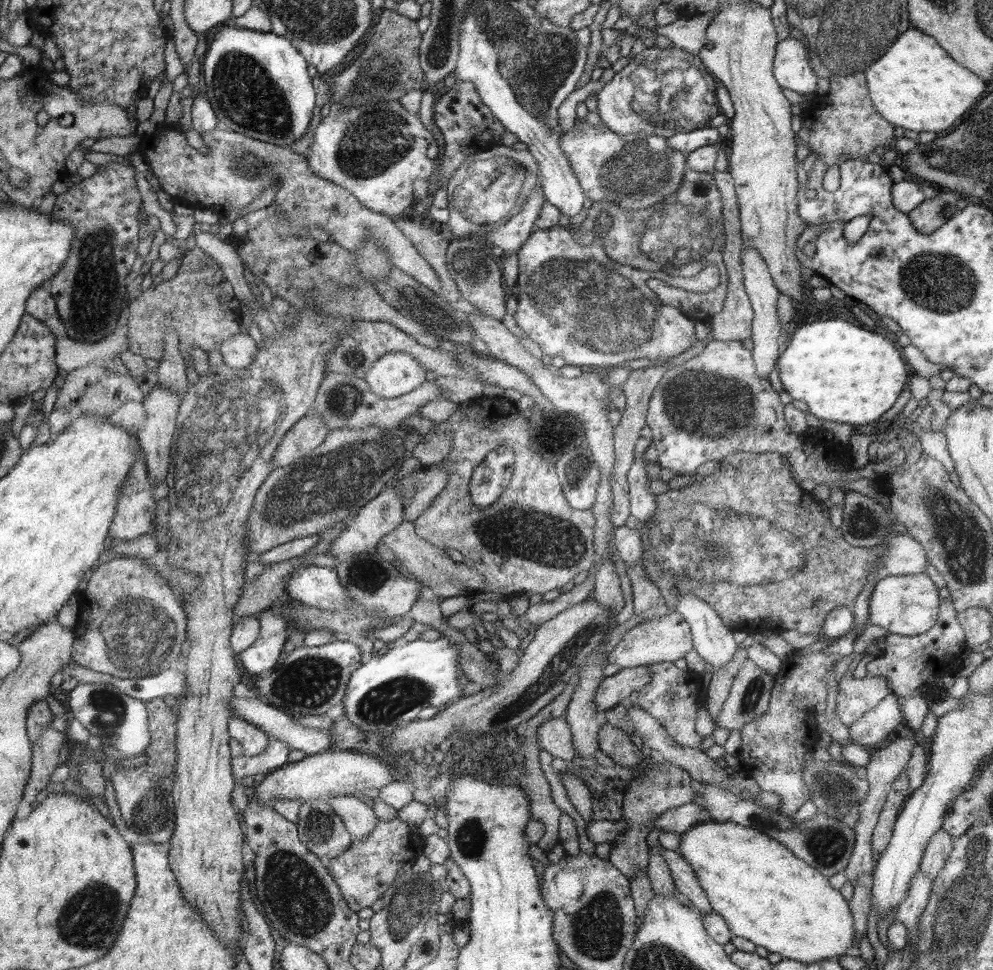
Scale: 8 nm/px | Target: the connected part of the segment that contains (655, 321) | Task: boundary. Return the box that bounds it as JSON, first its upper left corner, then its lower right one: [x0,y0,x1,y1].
[514,213,722,369]

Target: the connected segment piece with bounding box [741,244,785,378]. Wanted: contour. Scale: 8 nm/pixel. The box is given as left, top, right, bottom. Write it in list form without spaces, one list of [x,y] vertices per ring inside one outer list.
[[[743,245],[741,250],[741,261],[743,262],[743,277],[745,292],[754,310],[754,322],[752,322],[751,350],[754,352],[755,364],[759,368],[760,376],[769,378],[774,365],[776,365],[778,355],[780,355],[780,333],[785,328],[784,324],[778,320],[776,310],[778,298],[781,296],[780,291],[773,283],[770,271],[764,260],[757,253],[755,248]]]

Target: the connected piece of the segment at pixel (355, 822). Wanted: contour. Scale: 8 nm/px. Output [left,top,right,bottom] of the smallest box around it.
[325,795,378,842]

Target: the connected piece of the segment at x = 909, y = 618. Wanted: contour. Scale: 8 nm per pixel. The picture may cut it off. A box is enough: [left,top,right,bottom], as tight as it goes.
[869,572,940,637]

